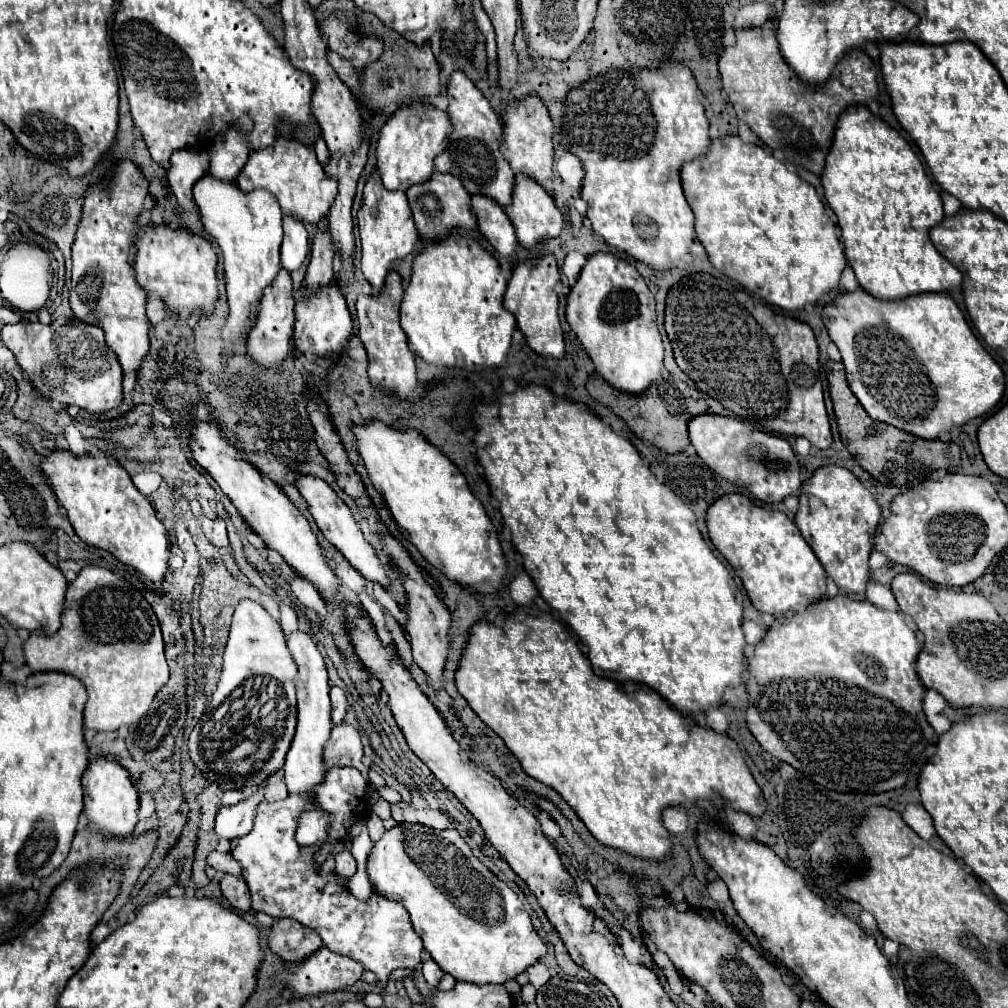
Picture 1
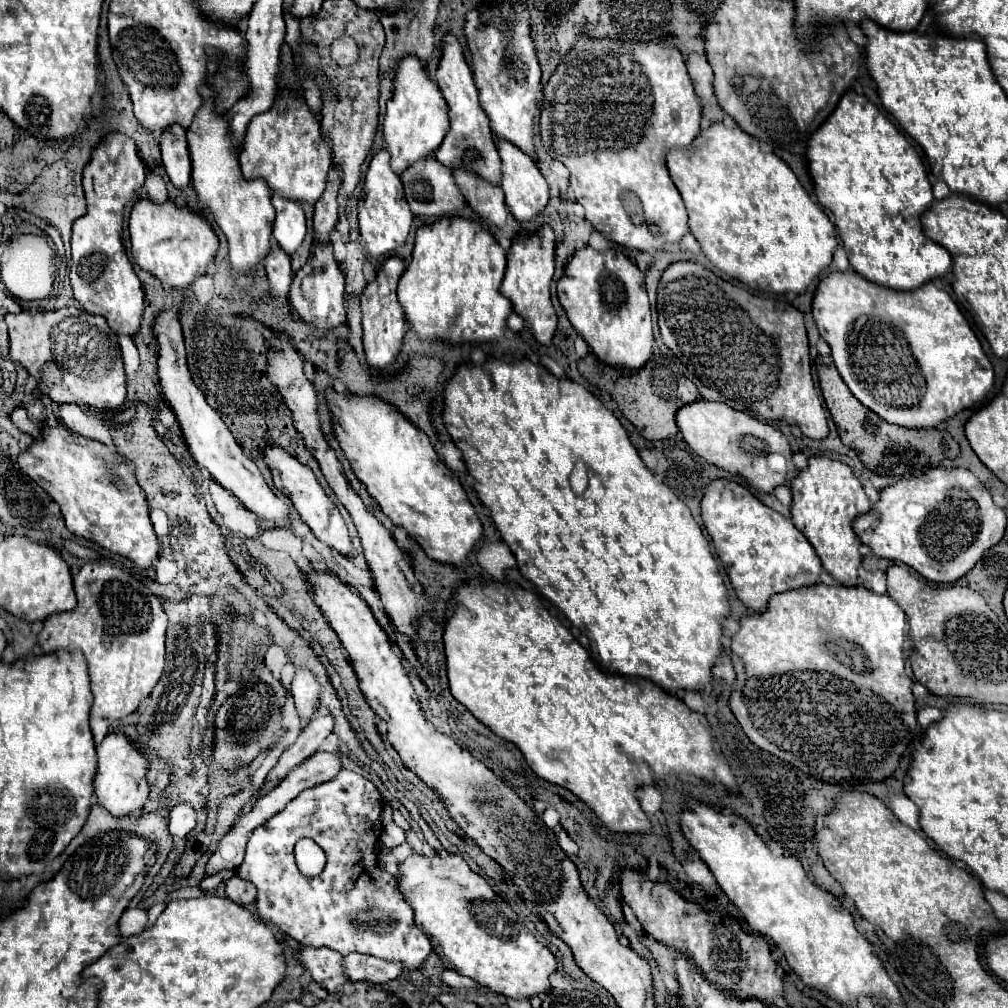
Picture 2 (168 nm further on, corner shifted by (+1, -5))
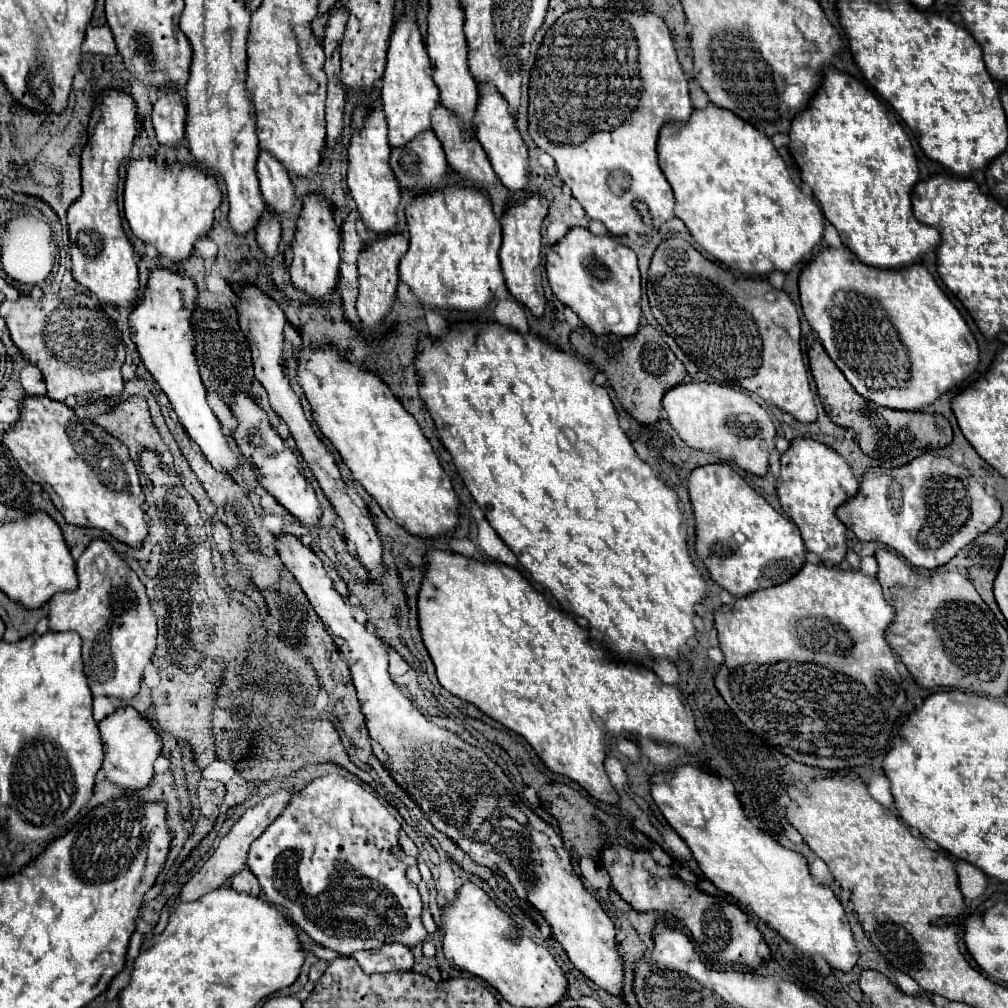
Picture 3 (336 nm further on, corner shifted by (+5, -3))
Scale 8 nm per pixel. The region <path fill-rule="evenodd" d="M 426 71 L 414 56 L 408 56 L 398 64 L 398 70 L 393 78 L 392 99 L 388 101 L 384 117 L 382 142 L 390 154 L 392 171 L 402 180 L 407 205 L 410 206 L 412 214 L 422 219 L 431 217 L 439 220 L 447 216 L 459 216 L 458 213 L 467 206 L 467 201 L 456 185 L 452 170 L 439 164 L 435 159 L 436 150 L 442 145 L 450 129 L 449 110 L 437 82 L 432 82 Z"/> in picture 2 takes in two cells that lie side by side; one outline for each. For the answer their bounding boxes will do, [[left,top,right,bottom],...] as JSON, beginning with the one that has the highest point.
[[382,56,450,176],[400,156,467,220]]

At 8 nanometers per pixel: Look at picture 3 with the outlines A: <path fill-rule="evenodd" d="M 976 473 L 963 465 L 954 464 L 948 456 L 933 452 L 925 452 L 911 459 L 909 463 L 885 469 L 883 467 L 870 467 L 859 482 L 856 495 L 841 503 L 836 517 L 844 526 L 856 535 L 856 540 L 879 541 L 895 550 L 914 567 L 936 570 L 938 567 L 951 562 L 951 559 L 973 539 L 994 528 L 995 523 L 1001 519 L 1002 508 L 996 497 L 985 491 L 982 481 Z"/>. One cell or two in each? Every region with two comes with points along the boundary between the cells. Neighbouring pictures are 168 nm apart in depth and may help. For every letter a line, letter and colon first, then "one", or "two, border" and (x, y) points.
A: one

